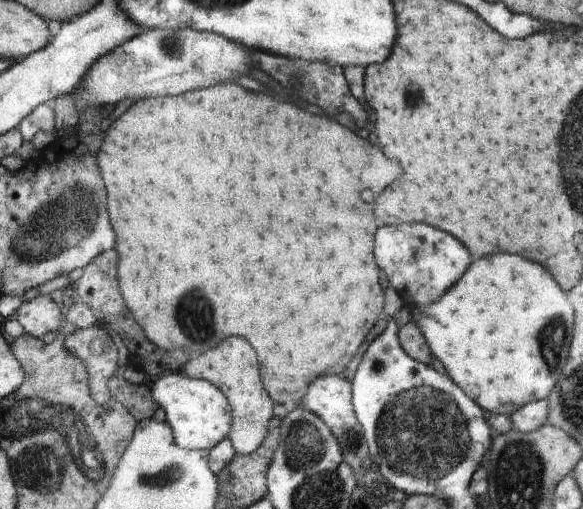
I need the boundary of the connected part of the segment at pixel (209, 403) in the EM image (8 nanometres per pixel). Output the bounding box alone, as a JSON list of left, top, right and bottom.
[151,371,233,451]

